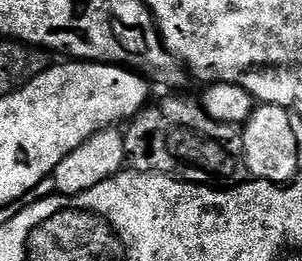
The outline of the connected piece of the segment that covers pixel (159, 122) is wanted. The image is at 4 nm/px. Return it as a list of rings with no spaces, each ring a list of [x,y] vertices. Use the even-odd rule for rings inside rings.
[[[186,98],[151,101],[125,127],[122,139],[126,166],[141,174],[166,174],[199,184],[241,184],[247,181],[246,149],[235,123],[217,122],[197,102]]]

